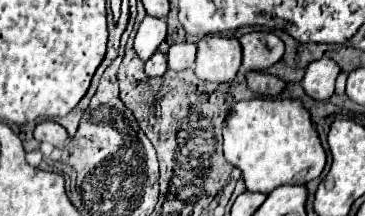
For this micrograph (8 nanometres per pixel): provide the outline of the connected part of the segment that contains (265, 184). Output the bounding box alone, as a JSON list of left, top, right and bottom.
[224,98,326,192]

